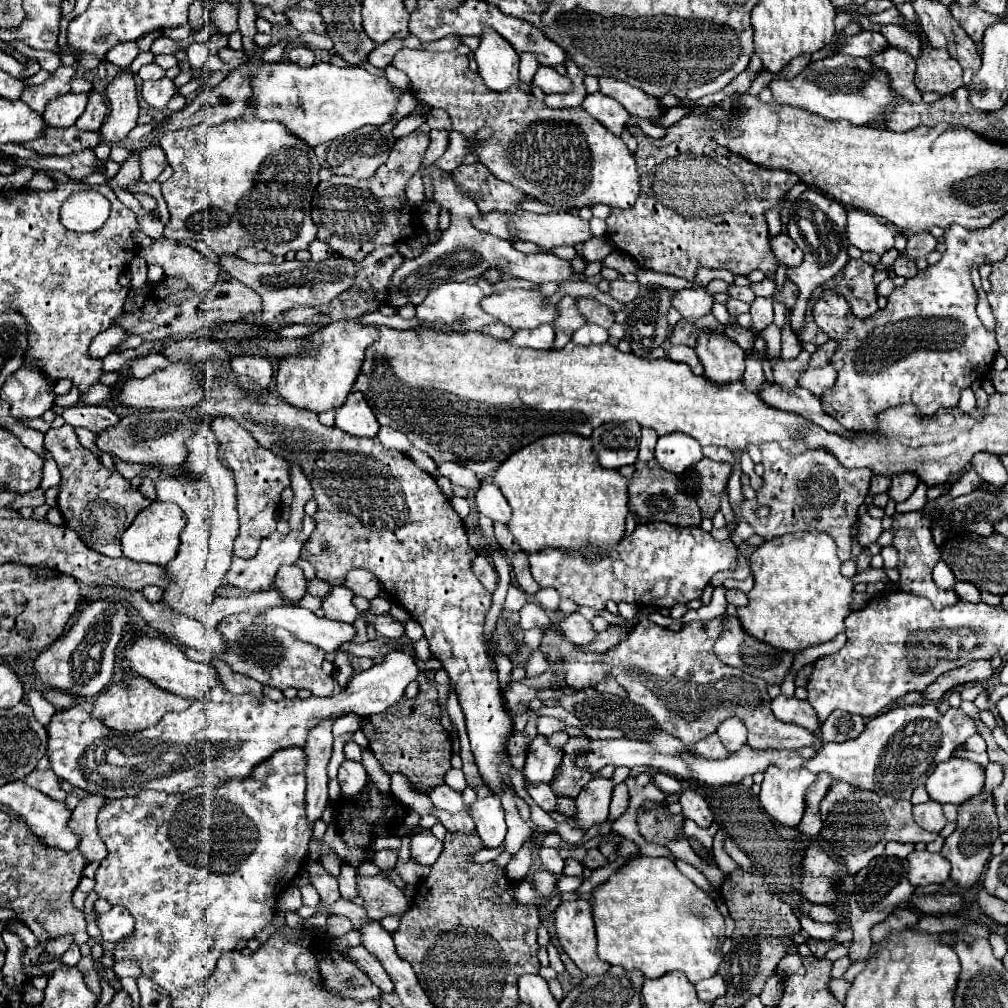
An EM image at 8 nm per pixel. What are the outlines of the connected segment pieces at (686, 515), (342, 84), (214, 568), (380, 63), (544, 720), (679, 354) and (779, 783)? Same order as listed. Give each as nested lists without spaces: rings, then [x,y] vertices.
[[[639,464],[637,472],[629,480],[629,510],[637,514],[639,522],[647,520],[663,520],[677,526],[699,526],[701,510],[697,506],[695,496],[685,492],[679,476],[661,470],[659,464]]]
[[[287,58],[263,64],[257,74],[251,76],[251,88],[253,94],[249,98],[249,106],[255,108],[255,118],[283,124],[307,146],[335,140],[365,124],[385,124],[399,104],[399,98],[393,94],[385,76],[369,74],[361,66],[341,68],[327,62],[319,62],[309,68],[299,68]]]
[[[203,420],[197,434],[193,434],[185,446],[189,450],[189,458],[181,466],[187,474],[195,474],[197,482],[181,482],[173,478],[159,478],[157,482],[157,500],[177,504],[187,518],[181,532],[179,552],[173,562],[165,564],[169,584],[161,602],[187,618],[201,620],[231,566],[233,540],[237,538],[239,520],[233,474],[229,474],[229,470],[225,470],[217,458],[217,440],[211,426],[207,426]]]
[[[395,38],[395,40],[389,40],[385,44],[379,44],[369,56],[367,56],[367,62],[375,68],[385,68],[387,64],[391,64],[395,52],[403,48],[403,40],[401,38]]]
[[[541,716],[537,720],[537,732],[543,734],[543,736],[549,736],[553,732],[559,732],[559,730],[565,730],[565,724],[557,718],[549,718],[549,716]]]
[[[671,346],[669,352],[667,352],[667,356],[669,356],[671,360],[675,360],[675,362],[685,362],[685,364],[689,364],[695,374],[703,374],[703,364],[701,364],[701,360],[697,358],[697,354],[695,354],[693,348],[689,348],[689,346]]]
[[[769,766],[761,784],[759,802],[763,810],[781,826],[795,828],[805,812],[805,790],[817,780],[809,770],[777,770]]]

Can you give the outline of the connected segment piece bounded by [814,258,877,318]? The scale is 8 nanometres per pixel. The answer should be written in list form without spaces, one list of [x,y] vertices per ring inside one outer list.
[[[847,260],[843,268],[843,280],[827,280],[814,293],[823,294],[823,290],[833,290],[843,294],[851,304],[851,310],[857,318],[867,318],[877,310],[877,292],[873,284],[875,268],[863,260]]]

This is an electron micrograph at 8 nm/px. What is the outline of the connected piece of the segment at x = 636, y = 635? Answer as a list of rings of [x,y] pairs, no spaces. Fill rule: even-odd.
[[[719,616],[709,622],[687,622],[679,632],[641,620],[625,642],[619,642],[603,654],[577,652],[563,634],[545,630],[541,650],[547,654],[551,666],[563,660],[569,686],[583,688],[591,682],[599,682],[605,674],[611,674],[627,690],[629,700],[651,714],[659,730],[681,738],[685,744],[703,740],[713,734],[725,718],[737,716],[745,722],[749,730],[749,746],[753,748],[795,750],[813,746],[815,750],[821,750],[823,740],[817,734],[809,734],[801,726],[785,724],[773,716],[767,684],[763,680],[741,674],[741,670],[731,670],[731,666],[725,666],[713,654],[713,642],[721,634],[721,620],[723,618]]]

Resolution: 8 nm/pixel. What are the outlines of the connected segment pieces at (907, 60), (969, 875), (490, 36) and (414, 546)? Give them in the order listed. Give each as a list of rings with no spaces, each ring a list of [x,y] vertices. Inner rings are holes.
[[[887,46],[883,52],[869,60],[873,66],[879,66],[887,74],[889,86],[895,94],[909,102],[921,102],[921,92],[913,84],[915,60],[911,58],[911,54],[907,54],[905,50],[897,50],[895,46]]]
[[[985,788],[963,802],[957,812],[957,828],[951,836],[945,838],[945,844],[941,848],[941,856],[951,862],[951,880],[957,882],[959,890],[971,888],[981,872],[985,870],[985,864],[989,860],[989,852],[993,842],[999,838],[999,822],[995,814],[995,804],[993,804],[993,794],[989,794]]]
[[[485,28],[481,32],[481,44],[473,52],[473,58],[479,66],[479,74],[485,80],[487,88],[501,92],[509,86],[517,86],[519,82],[519,56],[501,38],[493,28]]]
[[[209,374],[203,378],[203,388],[205,398],[193,406],[193,412],[205,418],[229,416],[237,420],[261,446],[293,464],[299,464],[303,474],[309,478],[315,492],[313,498],[317,502],[317,512],[313,516],[317,528],[305,542],[301,558],[313,564],[315,576],[331,584],[343,584],[343,578],[349,570],[365,568],[379,578],[389,598],[401,604],[411,614],[411,618],[423,626],[431,654],[443,664],[443,670],[451,678],[451,688],[455,688],[459,694],[459,702],[467,718],[471,752],[481,776],[499,796],[501,778],[511,770],[505,748],[513,732],[513,722],[503,706],[497,672],[491,670],[493,662],[487,656],[483,644],[483,620],[491,606],[491,594],[471,572],[471,560],[477,556],[477,550],[469,544],[463,520],[451,508],[451,502],[441,494],[433,476],[417,468],[407,454],[383,448],[379,438],[355,438],[335,426],[327,428],[319,422],[317,414],[287,406],[287,402],[281,402],[269,392],[261,398],[255,398],[241,390],[241,386],[237,386],[237,382],[233,382],[229,376]]]

